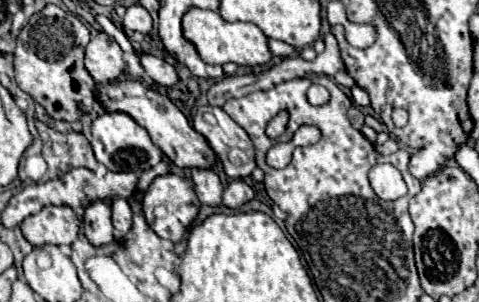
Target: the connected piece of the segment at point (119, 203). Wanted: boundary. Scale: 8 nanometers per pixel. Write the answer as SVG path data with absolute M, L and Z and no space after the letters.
M114 199L112 205L112 225L114 229L122 231L122 233L128 233L130 227L132 227L132 209L128 205L126 199Z

